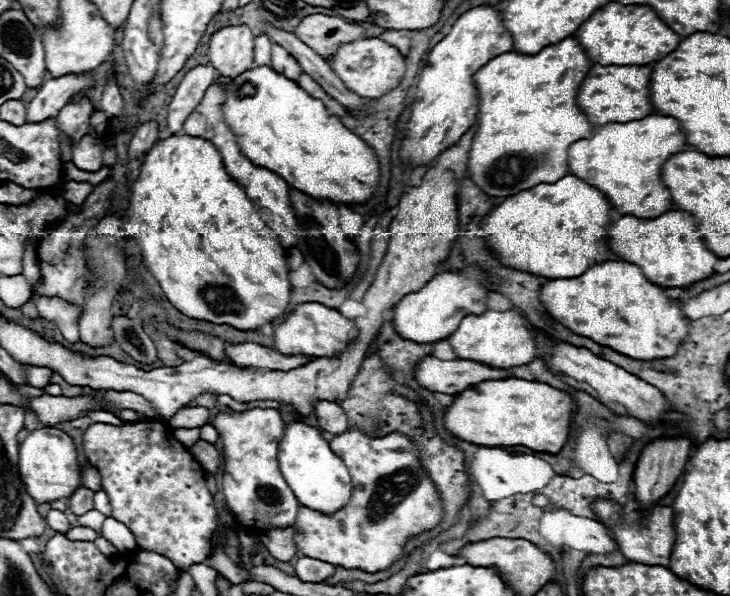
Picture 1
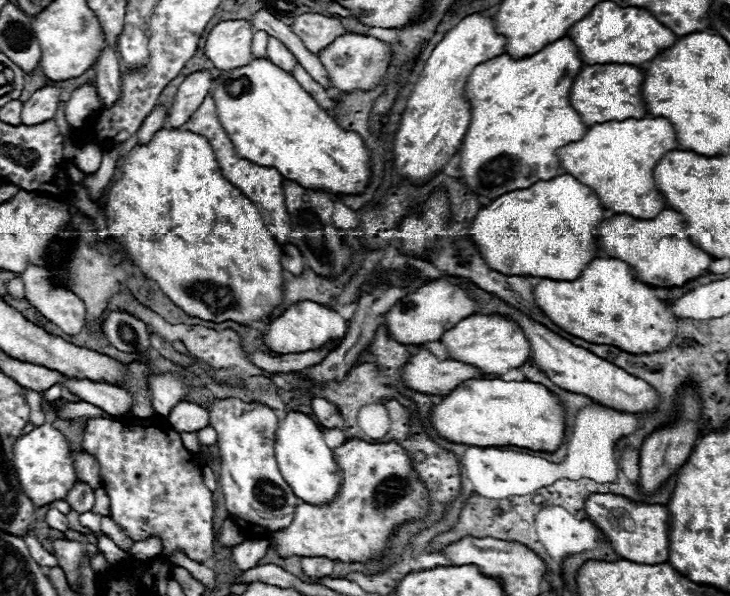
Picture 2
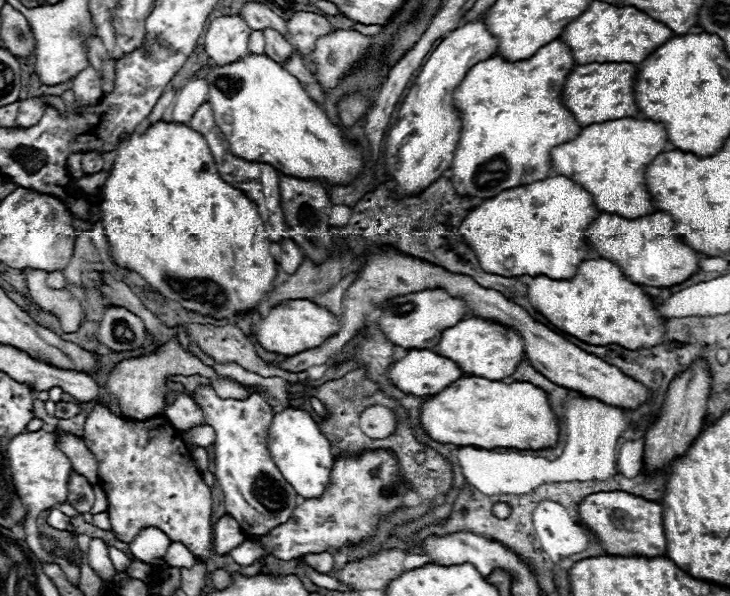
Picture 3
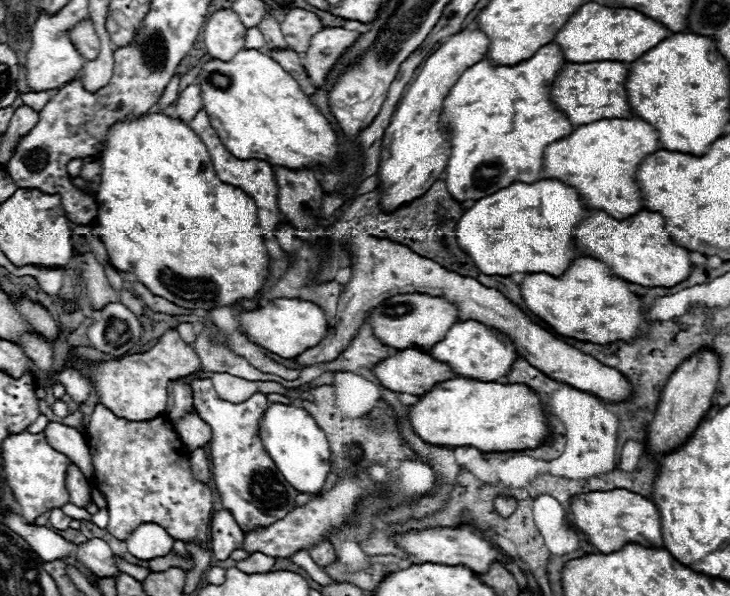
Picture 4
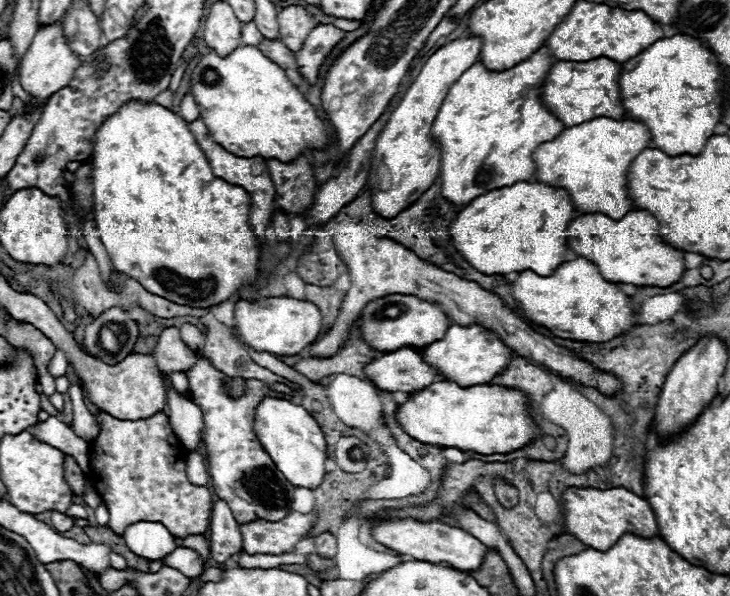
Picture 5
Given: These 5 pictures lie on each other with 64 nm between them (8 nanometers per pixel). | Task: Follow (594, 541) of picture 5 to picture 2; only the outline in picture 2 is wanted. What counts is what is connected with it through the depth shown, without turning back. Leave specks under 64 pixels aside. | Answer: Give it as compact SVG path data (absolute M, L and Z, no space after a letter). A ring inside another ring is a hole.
M592 494L586 500L586 514L608 538L614 552L626 560L640 562L640 564L662 564L668 562L668 518L670 512L666 506L660 504L634 504L616 494Z

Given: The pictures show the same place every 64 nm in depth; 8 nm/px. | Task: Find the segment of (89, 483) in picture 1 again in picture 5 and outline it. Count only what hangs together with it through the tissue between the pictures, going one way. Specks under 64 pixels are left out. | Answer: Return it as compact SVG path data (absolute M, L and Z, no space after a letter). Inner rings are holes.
M48 418L46 422L34 424L28 430L36 438L42 438L42 442L50 442L50 446L62 450L66 456L72 456L82 468L82 472L90 476L90 444L84 438L80 438L70 424L64 424L58 418Z

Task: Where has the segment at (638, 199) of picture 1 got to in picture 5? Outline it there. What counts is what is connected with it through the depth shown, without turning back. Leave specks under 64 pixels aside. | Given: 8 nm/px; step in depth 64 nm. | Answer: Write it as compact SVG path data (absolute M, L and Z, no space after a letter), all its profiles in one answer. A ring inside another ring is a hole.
M594 118L594 122L582 122L582 126L566 128L552 142L544 142L536 152L536 180L570 192L574 206L580 212L602 212L614 220L624 218L634 208L628 196L628 168L632 160L646 148L654 148L652 136L646 124L634 120Z

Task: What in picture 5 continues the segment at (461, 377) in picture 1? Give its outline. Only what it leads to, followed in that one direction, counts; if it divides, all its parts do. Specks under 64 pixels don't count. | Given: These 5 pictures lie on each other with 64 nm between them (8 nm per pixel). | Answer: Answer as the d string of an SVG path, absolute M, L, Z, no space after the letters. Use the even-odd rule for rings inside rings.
M400 348L370 362L364 370L370 380L388 392L418 392L442 380L440 372L426 364L422 354L412 348Z

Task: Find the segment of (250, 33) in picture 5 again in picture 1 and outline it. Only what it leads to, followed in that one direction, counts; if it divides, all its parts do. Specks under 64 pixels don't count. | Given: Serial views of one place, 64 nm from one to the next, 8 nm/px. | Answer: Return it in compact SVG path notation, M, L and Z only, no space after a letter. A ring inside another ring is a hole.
M258 36L254 40L254 64L256 66L270 66L270 52L272 52L272 42L266 36Z

